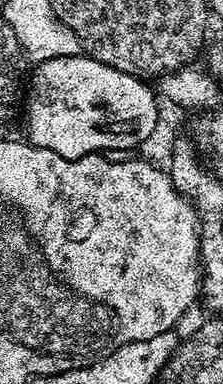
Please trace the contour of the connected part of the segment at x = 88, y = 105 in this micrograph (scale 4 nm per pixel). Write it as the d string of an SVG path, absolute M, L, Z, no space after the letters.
M87 55L46 59L39 62L33 69L36 70L32 73L32 82L29 85L27 82L26 85L26 97L28 93L28 134L26 134L26 140L29 145L37 145L46 151L54 151L63 157L87 157L95 154L97 151L108 151L104 149L136 149L143 141L151 139L152 132L156 129L156 120L159 119L160 113L156 110L157 94L154 92L154 89L154 94L152 94L152 89L148 86L151 84L147 80L135 77L134 75L126 75L122 71L118 71L101 61L96 61Z

